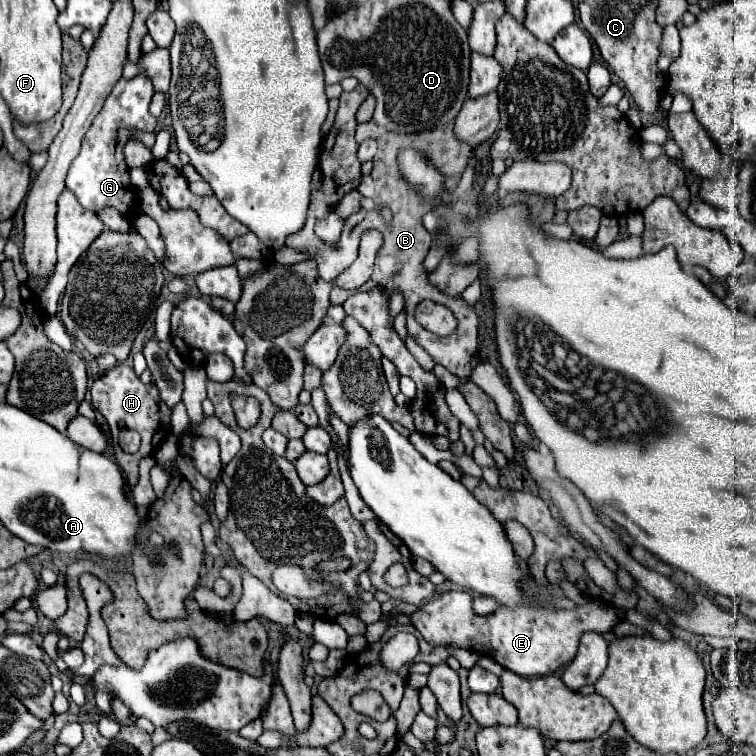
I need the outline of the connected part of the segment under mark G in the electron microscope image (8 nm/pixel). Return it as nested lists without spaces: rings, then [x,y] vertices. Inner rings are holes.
[[[138,76],[136,82],[120,78],[108,94],[104,108],[86,132],[80,154],[72,162],[66,178],[66,186],[76,194],[84,208],[94,212],[116,208],[124,216],[132,216],[138,210],[138,194],[136,188],[130,184],[130,170],[124,160],[124,144],[134,132],[154,132],[156,118],[148,112],[152,96],[152,82],[144,76]]]

